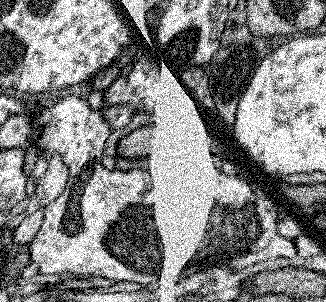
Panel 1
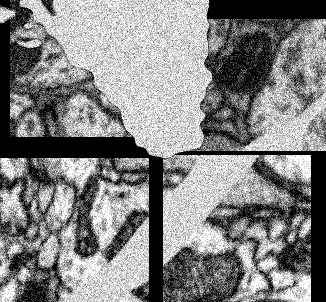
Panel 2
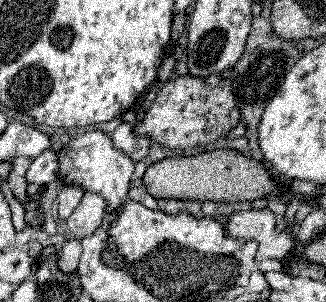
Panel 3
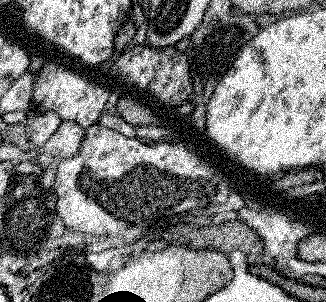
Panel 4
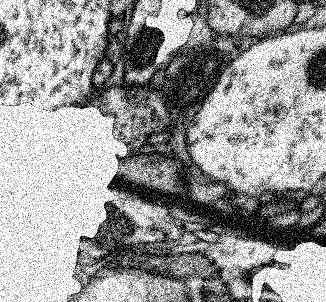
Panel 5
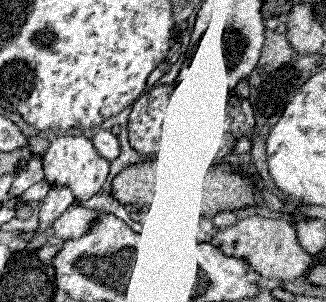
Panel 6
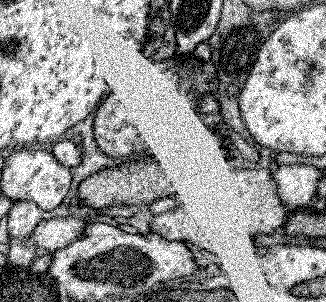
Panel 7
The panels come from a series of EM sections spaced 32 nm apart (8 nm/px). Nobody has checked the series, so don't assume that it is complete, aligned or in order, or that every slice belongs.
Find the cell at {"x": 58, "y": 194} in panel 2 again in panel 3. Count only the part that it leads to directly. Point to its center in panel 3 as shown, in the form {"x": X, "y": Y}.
{"x": 87, "y": 218}

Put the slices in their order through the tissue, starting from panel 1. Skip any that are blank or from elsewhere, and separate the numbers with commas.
1, 2, 3, 4, 5, 6, 7

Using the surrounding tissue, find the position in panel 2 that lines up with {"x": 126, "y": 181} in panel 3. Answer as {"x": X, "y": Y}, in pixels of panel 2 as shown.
{"x": 92, "y": 163}

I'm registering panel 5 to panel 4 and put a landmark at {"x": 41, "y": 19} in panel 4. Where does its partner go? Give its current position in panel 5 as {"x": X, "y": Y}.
{"x": 24, "y": 42}

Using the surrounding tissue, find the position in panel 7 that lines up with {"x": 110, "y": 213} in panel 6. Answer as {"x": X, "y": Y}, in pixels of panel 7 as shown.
{"x": 90, "y": 217}

